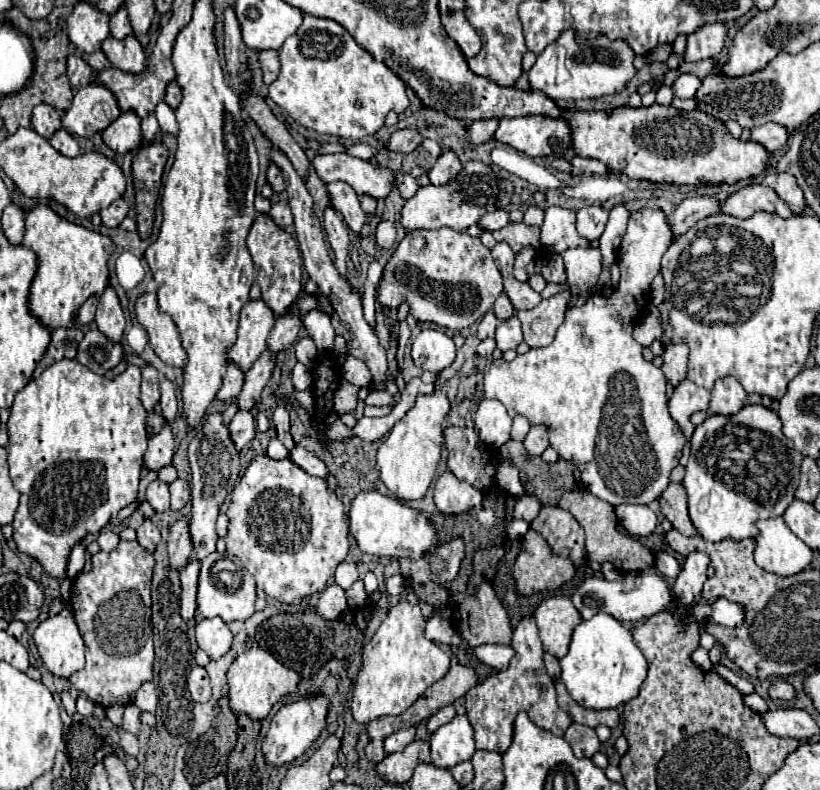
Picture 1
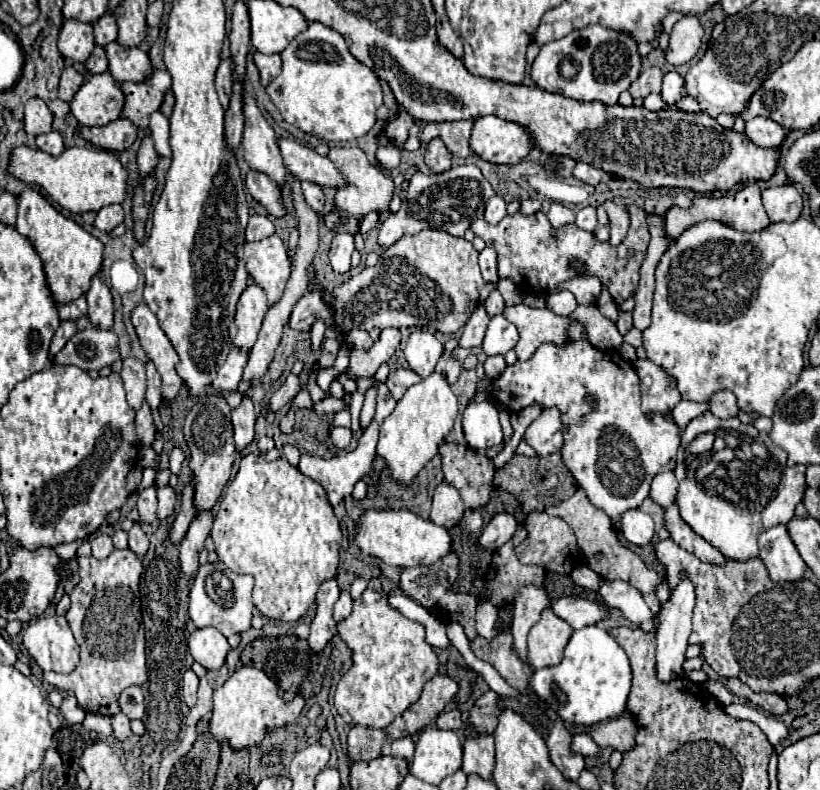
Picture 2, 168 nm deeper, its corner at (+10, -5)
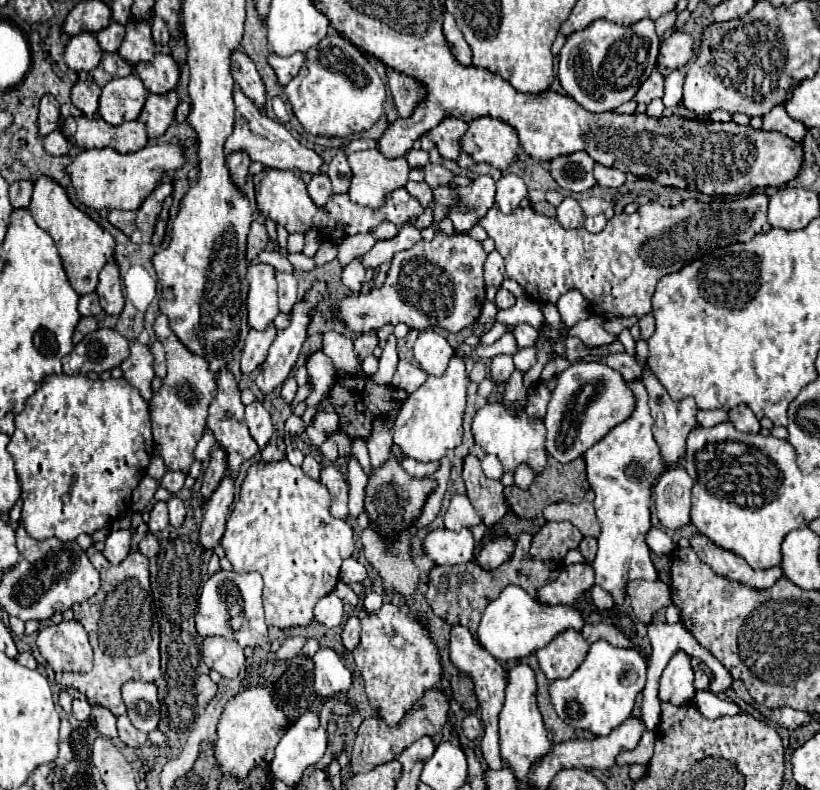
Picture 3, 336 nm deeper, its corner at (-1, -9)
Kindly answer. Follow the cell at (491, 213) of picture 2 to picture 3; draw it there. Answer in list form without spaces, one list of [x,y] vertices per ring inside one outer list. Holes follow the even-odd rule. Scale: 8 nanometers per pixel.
[[[504,174],[496,182],[496,204],[504,214],[510,214],[514,208],[518,208],[520,200],[526,194],[528,194],[528,188],[518,174]]]

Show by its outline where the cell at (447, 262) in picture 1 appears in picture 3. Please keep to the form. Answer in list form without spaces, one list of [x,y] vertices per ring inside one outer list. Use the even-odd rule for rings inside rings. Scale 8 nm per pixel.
[[[468,234],[460,236],[436,236],[434,240],[416,242],[410,250],[402,250],[392,258],[388,280],[380,290],[370,290],[366,294],[346,296],[338,302],[338,316],[348,324],[350,330],[358,334],[366,334],[378,330],[384,324],[404,322],[414,330],[426,330],[440,326],[448,332],[460,332],[466,326],[472,326],[482,310],[482,300],[486,298],[486,286],[482,278],[482,268],[486,262],[486,254],[482,250],[482,242],[470,238]]]

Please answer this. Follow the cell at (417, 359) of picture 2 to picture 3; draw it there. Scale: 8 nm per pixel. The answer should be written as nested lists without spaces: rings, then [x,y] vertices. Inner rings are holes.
[[[432,328],[420,332],[418,340],[414,342],[414,358],[418,360],[418,364],[426,374],[434,376],[444,374],[452,354],[454,348],[448,344],[448,340],[442,334],[434,332]]]

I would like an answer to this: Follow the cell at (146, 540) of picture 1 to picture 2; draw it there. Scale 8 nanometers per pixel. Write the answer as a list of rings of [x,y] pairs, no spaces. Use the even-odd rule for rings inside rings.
[[[133,524],[133,528],[129,530],[129,548],[139,556],[143,558],[147,548],[149,548],[149,538],[147,534],[143,532],[143,528],[139,524]]]

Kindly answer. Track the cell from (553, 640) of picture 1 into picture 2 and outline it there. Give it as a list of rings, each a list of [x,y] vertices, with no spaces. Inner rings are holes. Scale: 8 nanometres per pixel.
[[[545,608],[541,620],[529,632],[529,662],[535,670],[555,666],[563,658],[563,648],[573,628],[561,620],[551,608]]]

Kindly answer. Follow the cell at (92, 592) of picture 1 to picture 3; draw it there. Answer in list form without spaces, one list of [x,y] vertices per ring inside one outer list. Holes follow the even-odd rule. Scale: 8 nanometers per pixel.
[[[90,546],[86,554],[94,568],[100,572],[102,588],[94,598],[82,604],[74,604],[72,610],[74,618],[90,634],[94,648],[94,668],[88,674],[82,674],[82,678],[64,676],[62,684],[82,692],[92,706],[100,704],[114,716],[122,716],[126,714],[126,708],[120,698],[120,686],[130,678],[144,682],[154,682],[160,678],[160,628],[154,622],[150,604],[152,596],[148,558],[140,552],[130,552],[124,562],[114,566],[94,546]]]

